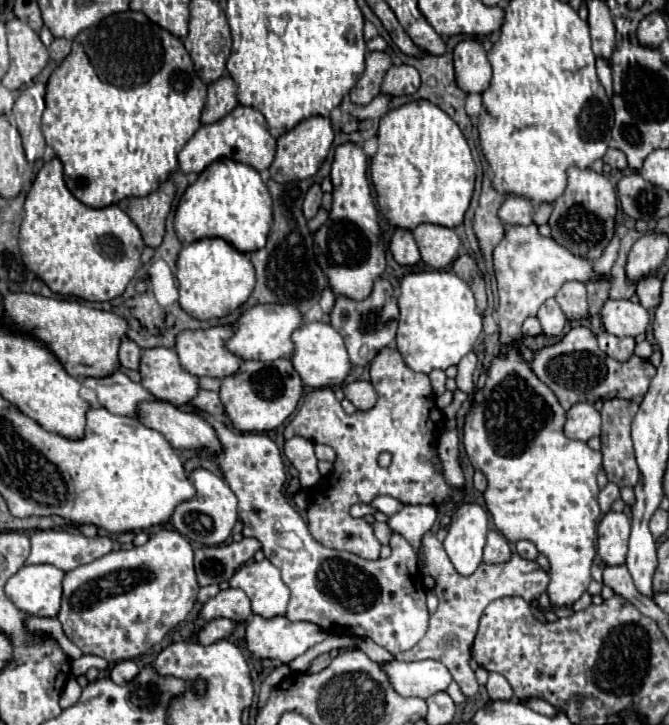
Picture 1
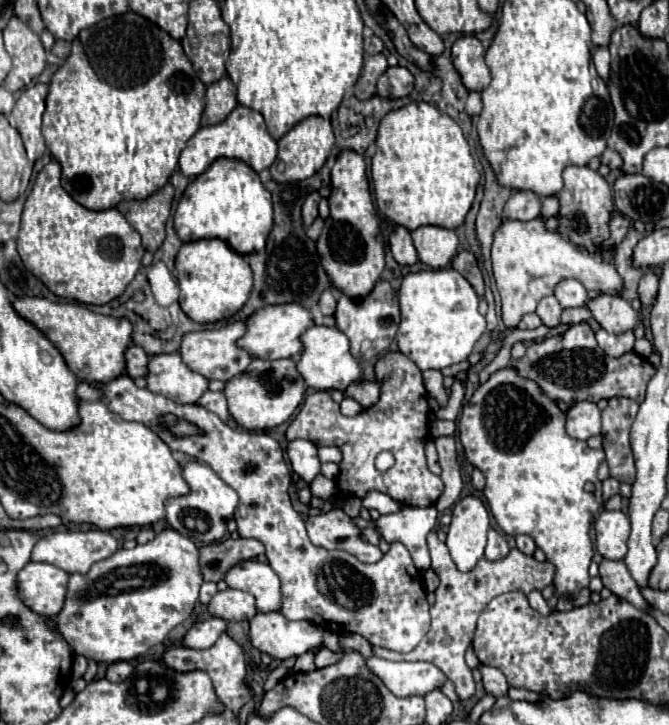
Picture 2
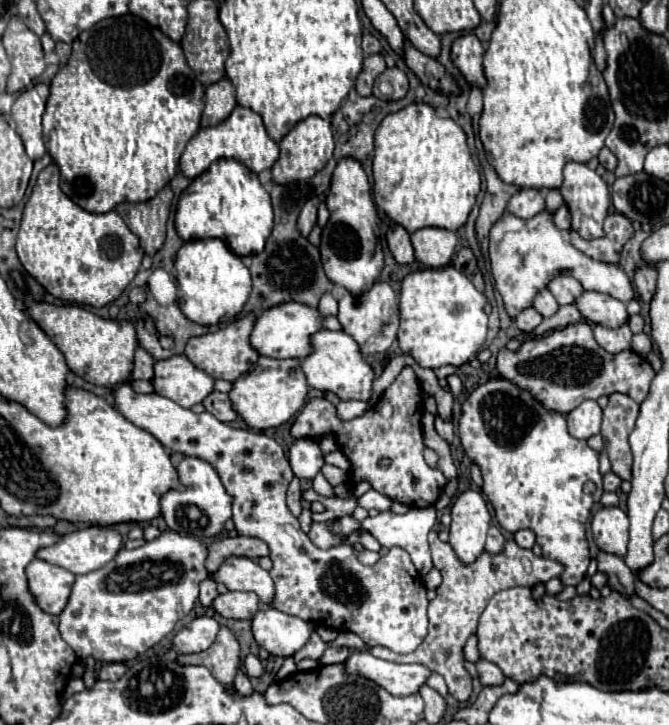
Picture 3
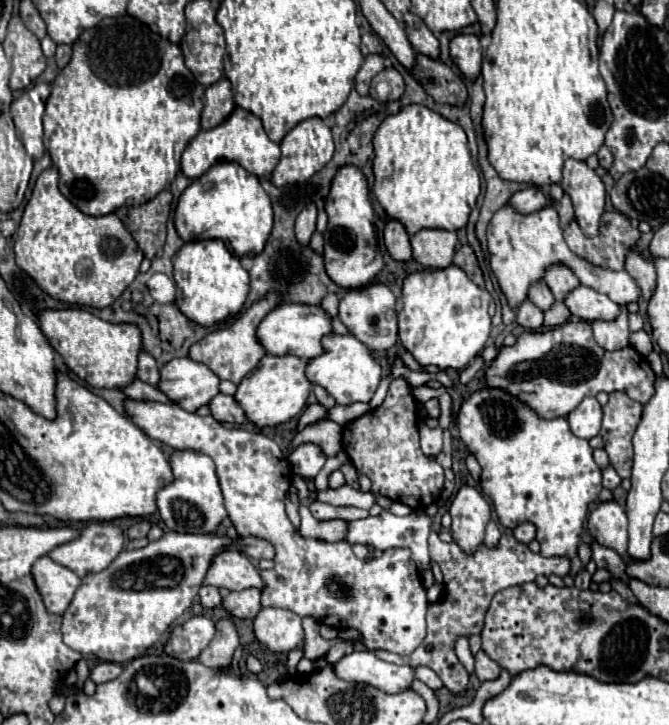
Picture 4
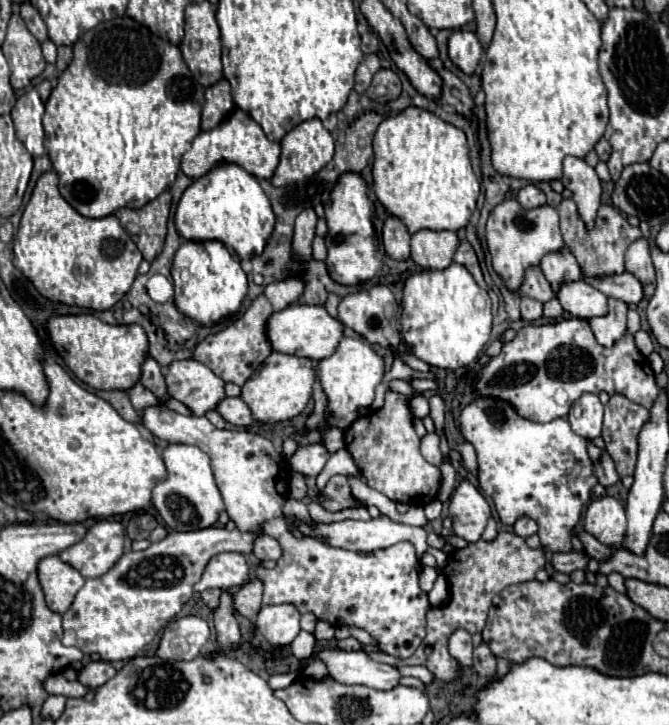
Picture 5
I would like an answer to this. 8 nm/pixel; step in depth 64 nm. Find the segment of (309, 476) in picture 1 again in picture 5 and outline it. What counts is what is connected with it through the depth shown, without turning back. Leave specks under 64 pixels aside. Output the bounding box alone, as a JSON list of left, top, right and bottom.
[290,444,330,476]

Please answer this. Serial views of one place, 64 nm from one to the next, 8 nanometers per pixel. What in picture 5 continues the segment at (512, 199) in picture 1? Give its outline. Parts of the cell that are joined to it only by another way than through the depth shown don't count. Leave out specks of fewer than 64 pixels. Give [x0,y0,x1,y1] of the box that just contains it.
[516,184,546,210]

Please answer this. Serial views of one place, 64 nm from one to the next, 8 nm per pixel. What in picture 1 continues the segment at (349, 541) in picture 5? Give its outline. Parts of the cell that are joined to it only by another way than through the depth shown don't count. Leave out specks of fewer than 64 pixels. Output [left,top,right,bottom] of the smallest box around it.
[388,504,436,550]

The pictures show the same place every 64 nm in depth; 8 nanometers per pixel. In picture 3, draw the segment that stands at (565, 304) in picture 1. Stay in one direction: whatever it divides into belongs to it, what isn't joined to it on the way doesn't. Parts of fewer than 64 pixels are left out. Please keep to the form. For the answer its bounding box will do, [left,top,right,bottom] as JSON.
[548,274,584,304]

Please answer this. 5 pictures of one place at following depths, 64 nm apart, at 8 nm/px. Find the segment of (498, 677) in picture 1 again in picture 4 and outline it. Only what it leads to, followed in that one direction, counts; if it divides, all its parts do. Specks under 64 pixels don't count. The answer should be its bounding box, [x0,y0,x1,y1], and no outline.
[476,650,500,682]

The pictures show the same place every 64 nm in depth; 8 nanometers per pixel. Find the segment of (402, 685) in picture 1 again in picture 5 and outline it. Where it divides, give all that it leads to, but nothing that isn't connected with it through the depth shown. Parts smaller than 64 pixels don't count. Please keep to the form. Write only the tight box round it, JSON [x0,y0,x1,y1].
[318,648,402,690]

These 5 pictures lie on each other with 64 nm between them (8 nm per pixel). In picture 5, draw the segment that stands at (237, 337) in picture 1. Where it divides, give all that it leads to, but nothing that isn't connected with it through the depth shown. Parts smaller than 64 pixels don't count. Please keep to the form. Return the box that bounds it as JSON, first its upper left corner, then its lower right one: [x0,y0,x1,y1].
[266,304,342,360]

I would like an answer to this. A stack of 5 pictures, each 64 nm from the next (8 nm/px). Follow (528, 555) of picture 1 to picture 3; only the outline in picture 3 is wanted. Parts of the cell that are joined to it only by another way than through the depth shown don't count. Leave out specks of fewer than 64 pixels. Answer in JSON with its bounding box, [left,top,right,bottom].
[514,530,534,550]

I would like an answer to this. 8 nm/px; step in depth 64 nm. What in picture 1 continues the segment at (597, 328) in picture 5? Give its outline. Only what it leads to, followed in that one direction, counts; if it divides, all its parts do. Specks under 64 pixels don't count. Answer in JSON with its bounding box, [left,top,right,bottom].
[598,332,634,362]

